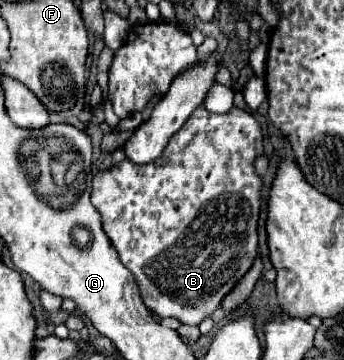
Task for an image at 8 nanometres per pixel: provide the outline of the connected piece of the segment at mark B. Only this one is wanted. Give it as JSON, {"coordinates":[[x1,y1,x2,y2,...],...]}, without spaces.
{"coordinates":[[199,107,193,111,193,115,185,121,185,125,171,137,167,143,163,155,147,165,135,165,127,159,119,163,117,167,111,167,103,173,97,173,93,177,93,191,91,191,91,203,101,213,103,219,103,231,111,239,113,247,119,253,121,263,135,275,137,285,141,287,141,297,147,305,147,309,155,315,163,317,175,317,183,325,199,325,203,319,211,317,213,311,221,305,223,297,231,293,231,289,237,285,237,281,251,269,255,257,257,257,257,219,261,209,261,179,255,173,255,159,263,155,263,135,259,123,253,119,251,113,233,107,229,113,209,113,205,107]]}

